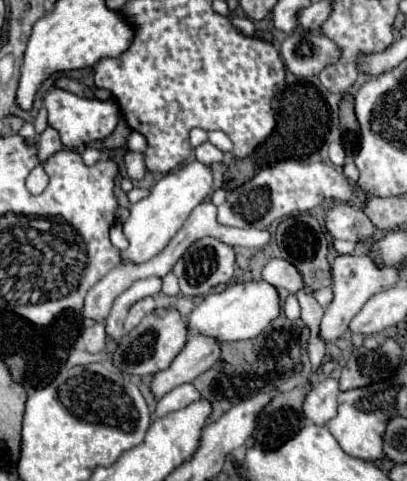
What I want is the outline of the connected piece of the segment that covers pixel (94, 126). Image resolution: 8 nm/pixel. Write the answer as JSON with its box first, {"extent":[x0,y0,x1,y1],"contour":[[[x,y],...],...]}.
{"extent":[43,88,119,148],"contour":[[[53,88],[45,94],[43,106],[49,112],[49,124],[59,130],[61,142],[69,148],[77,148],[81,144],[91,144],[97,140],[105,140],[113,134],[117,120],[119,120],[119,108],[113,100],[95,100],[95,98],[81,98],[77,94],[71,94],[61,88]]]}

